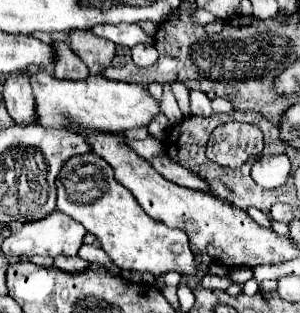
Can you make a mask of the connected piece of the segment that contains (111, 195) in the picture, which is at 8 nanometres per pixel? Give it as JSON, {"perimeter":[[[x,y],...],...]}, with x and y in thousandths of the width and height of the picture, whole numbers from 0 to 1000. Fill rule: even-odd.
{"perimeter":[[[313,486],[233,505],[200,543],[187,594],[193,671],[260,703],[287,728],[287,741],[313,748],[340,799],[400,863],[500,869],[520,888],[573,863],[627,888],[653,882],[660,850],[620,748],[593,728],[560,728],[547,709],[527,709],[473,677],[447,626],[380,575],[373,530],[360,530],[353,511],[340,511]],[[320,620],[340,626],[320,633]]]}

